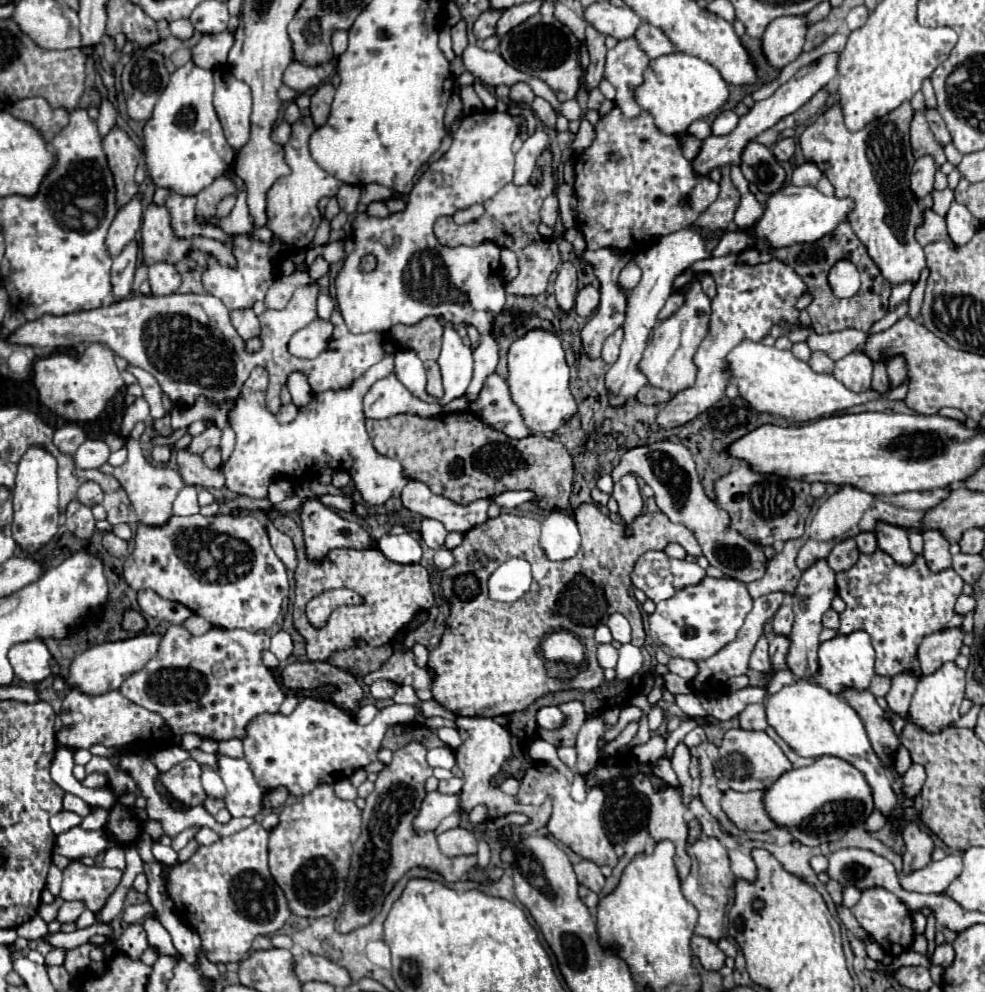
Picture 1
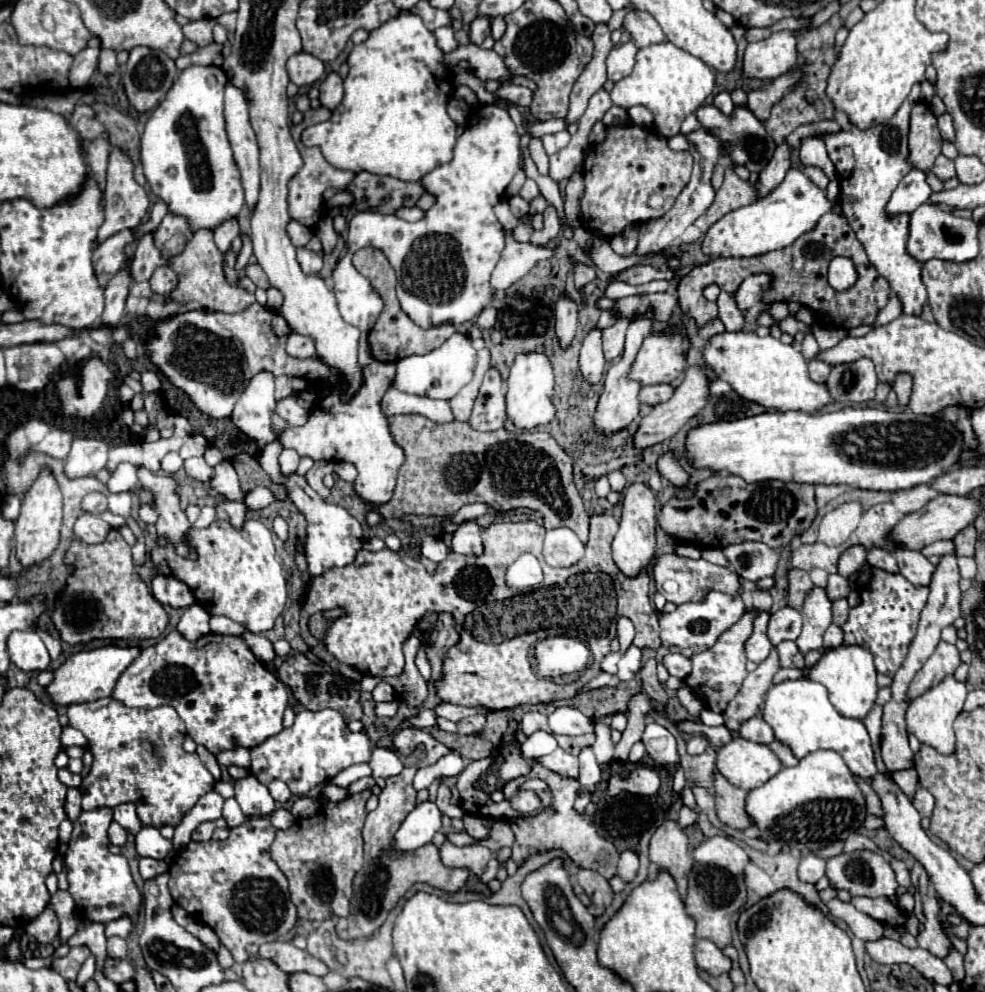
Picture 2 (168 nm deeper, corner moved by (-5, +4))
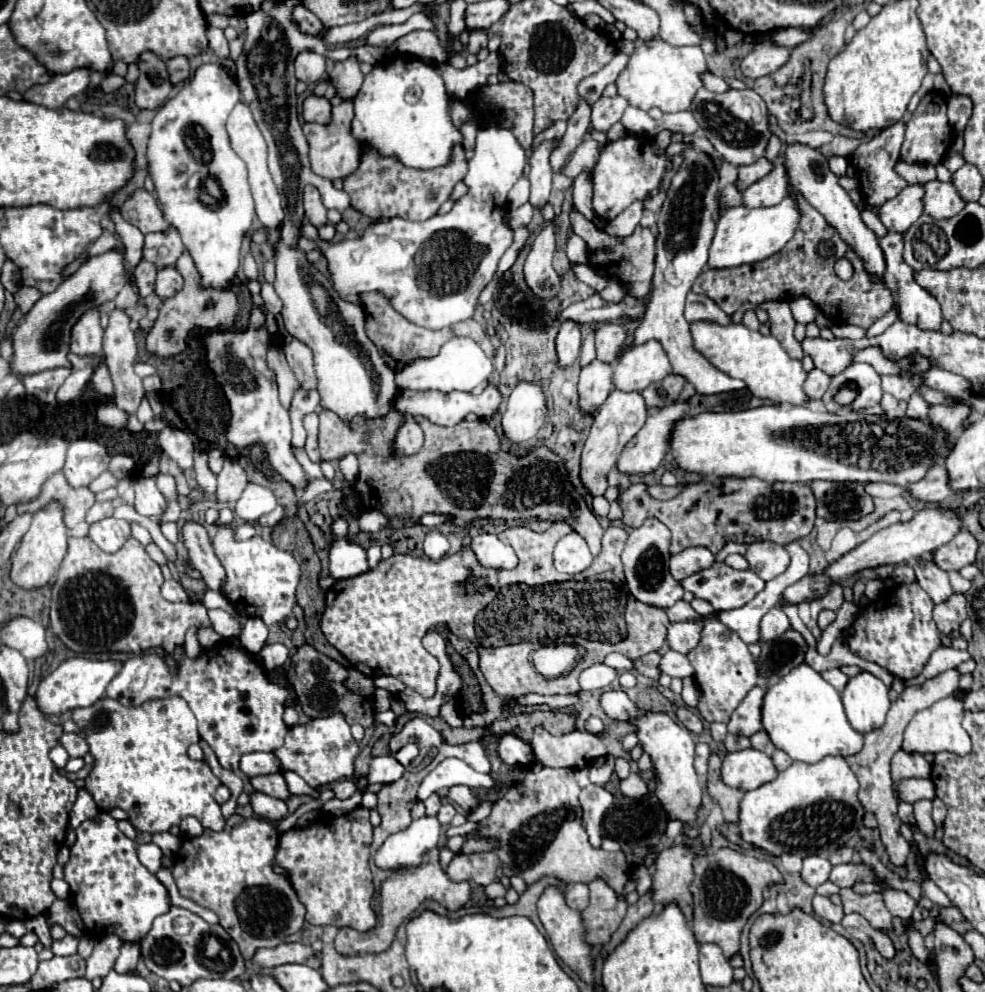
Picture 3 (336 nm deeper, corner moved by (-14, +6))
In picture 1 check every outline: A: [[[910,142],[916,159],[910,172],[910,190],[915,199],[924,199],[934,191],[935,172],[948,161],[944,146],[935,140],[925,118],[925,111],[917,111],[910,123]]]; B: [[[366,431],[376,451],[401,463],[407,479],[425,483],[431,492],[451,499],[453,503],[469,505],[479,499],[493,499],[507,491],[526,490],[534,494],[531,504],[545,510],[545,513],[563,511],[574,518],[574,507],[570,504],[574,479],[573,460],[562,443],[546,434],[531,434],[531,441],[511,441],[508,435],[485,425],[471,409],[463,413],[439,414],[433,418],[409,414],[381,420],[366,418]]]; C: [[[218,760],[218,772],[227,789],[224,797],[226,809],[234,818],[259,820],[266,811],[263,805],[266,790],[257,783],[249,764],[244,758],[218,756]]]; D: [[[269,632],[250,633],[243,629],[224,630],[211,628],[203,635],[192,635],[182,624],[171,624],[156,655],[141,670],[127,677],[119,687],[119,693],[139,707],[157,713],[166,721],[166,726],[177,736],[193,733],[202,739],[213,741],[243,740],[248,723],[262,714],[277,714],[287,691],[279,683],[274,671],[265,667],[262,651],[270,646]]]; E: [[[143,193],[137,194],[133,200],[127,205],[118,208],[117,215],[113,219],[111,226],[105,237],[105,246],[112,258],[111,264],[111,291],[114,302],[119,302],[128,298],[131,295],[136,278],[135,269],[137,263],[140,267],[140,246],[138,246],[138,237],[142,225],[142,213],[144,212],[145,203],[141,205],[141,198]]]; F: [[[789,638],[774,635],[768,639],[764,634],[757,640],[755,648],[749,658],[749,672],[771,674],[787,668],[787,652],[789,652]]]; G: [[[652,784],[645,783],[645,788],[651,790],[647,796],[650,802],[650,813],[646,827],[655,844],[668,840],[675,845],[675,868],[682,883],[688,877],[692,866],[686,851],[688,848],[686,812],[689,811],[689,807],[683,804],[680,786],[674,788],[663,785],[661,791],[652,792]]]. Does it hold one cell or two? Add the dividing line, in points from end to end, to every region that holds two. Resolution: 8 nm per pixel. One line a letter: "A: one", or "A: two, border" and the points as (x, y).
A: two, border (916, 160), (921, 156), (927, 155), (938, 167)
B: one
C: one
D: one
E: two, border (137, 239), (131, 240), (112, 258)
F: two, border (769, 639), (767, 641), (767, 651), (769, 666), (772, 672)
G: one

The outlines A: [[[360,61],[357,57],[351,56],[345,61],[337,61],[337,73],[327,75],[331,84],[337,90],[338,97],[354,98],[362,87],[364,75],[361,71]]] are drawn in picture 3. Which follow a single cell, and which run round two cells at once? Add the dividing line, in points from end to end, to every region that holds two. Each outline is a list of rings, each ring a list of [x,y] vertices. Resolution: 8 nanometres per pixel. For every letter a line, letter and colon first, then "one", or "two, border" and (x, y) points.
A: one

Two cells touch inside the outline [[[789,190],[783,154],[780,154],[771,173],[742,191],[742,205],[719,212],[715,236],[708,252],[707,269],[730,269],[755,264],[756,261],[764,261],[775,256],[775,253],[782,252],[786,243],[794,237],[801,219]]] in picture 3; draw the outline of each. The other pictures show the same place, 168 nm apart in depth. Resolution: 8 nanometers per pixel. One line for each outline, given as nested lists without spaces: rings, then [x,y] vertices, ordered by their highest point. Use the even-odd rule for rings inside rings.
[[[780,154],[771,173],[742,191],[742,205],[753,209],[772,207],[783,201],[784,197],[788,197],[789,190],[786,166],[783,154]]]
[[[793,195],[784,197],[779,204],[768,208],[753,209],[739,205],[719,213],[715,236],[708,252],[707,269],[730,269],[775,256],[794,237],[801,219]]]

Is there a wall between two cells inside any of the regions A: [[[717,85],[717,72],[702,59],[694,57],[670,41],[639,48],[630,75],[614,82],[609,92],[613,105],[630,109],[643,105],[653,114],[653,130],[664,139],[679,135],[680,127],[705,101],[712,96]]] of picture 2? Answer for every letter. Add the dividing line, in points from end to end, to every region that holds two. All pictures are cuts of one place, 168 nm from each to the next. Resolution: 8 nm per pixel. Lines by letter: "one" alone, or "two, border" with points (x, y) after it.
A: one

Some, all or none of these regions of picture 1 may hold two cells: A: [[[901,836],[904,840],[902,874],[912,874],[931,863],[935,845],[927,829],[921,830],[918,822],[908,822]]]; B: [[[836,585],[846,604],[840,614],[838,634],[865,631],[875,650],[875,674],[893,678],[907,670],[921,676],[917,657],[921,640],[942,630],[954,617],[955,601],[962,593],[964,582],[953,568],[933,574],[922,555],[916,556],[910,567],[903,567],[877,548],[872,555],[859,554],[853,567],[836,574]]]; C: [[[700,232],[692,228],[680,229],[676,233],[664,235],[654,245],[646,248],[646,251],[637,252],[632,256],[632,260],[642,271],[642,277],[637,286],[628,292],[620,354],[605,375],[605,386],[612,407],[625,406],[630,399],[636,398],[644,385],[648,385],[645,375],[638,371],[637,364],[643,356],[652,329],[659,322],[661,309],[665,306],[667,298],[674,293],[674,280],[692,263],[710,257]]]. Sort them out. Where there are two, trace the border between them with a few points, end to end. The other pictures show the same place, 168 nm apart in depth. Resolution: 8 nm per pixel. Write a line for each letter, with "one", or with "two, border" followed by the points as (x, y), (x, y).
A: one
B: one
C: one

